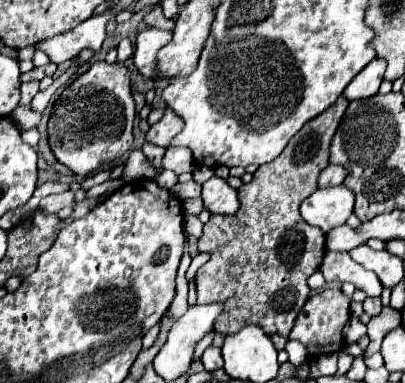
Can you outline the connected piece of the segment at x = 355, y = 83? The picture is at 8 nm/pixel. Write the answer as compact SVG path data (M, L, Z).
M374 58L360 74L356 74L356 78L348 84L348 90L344 90L342 96L348 98L350 102L374 96L380 88L384 68L386 68L386 62L380 58Z

